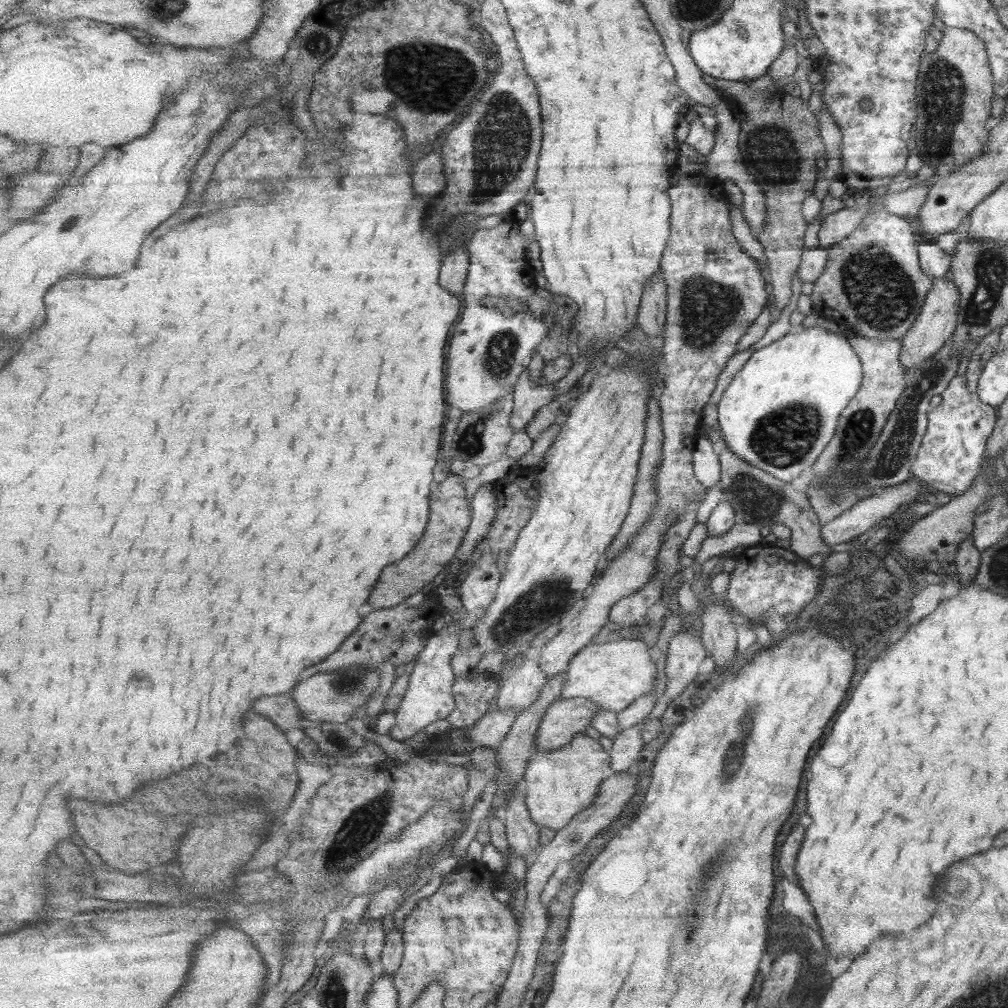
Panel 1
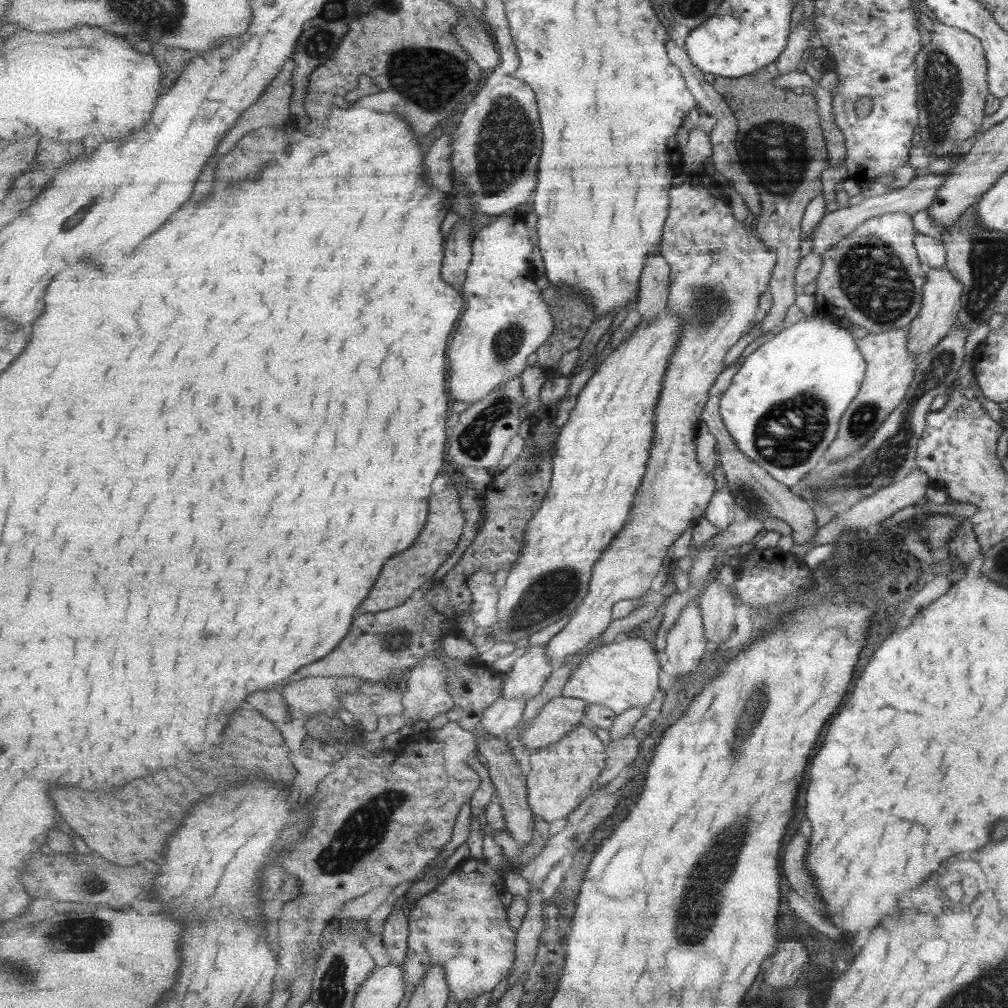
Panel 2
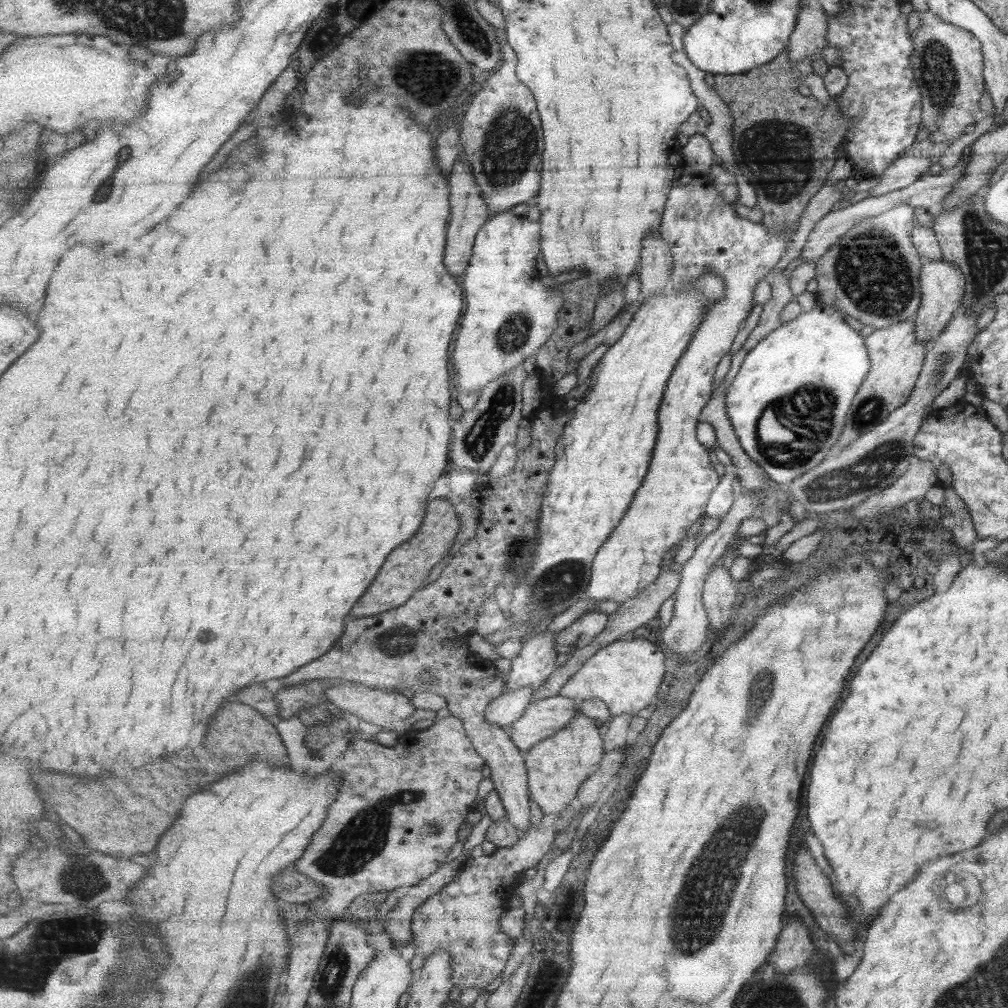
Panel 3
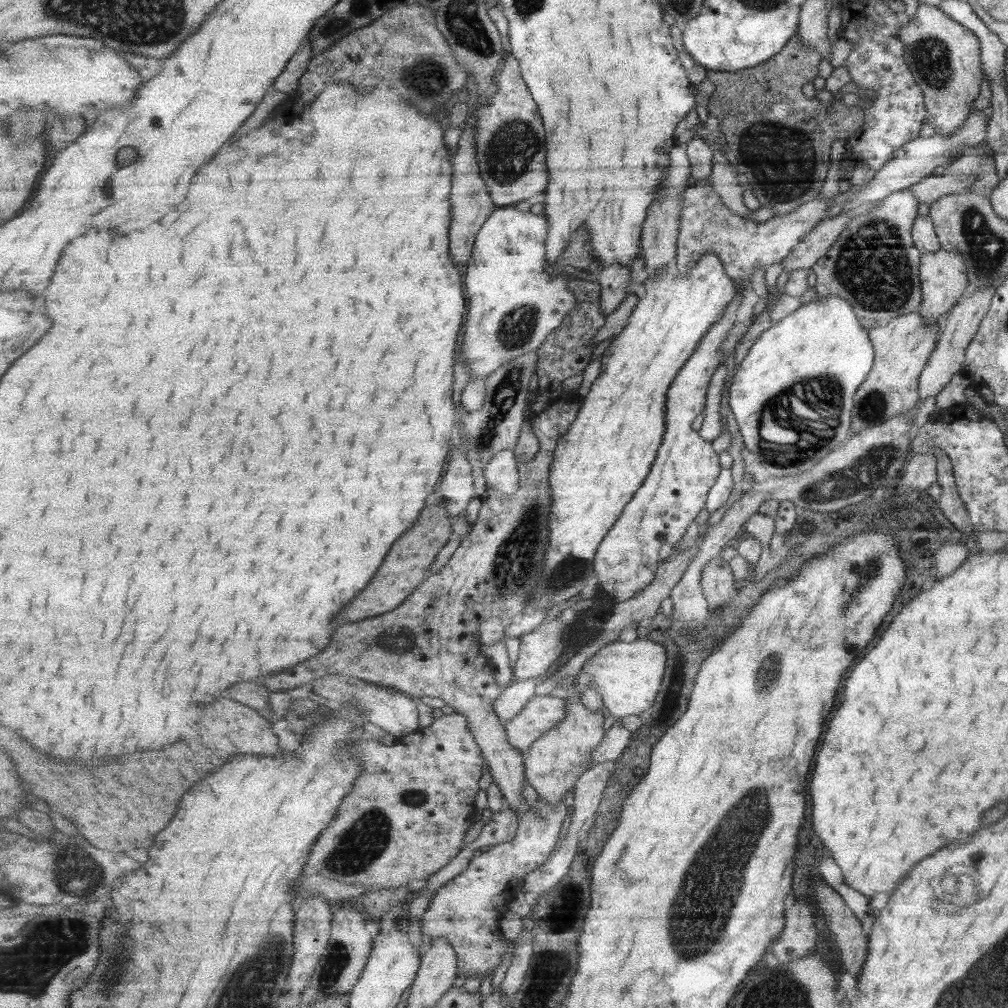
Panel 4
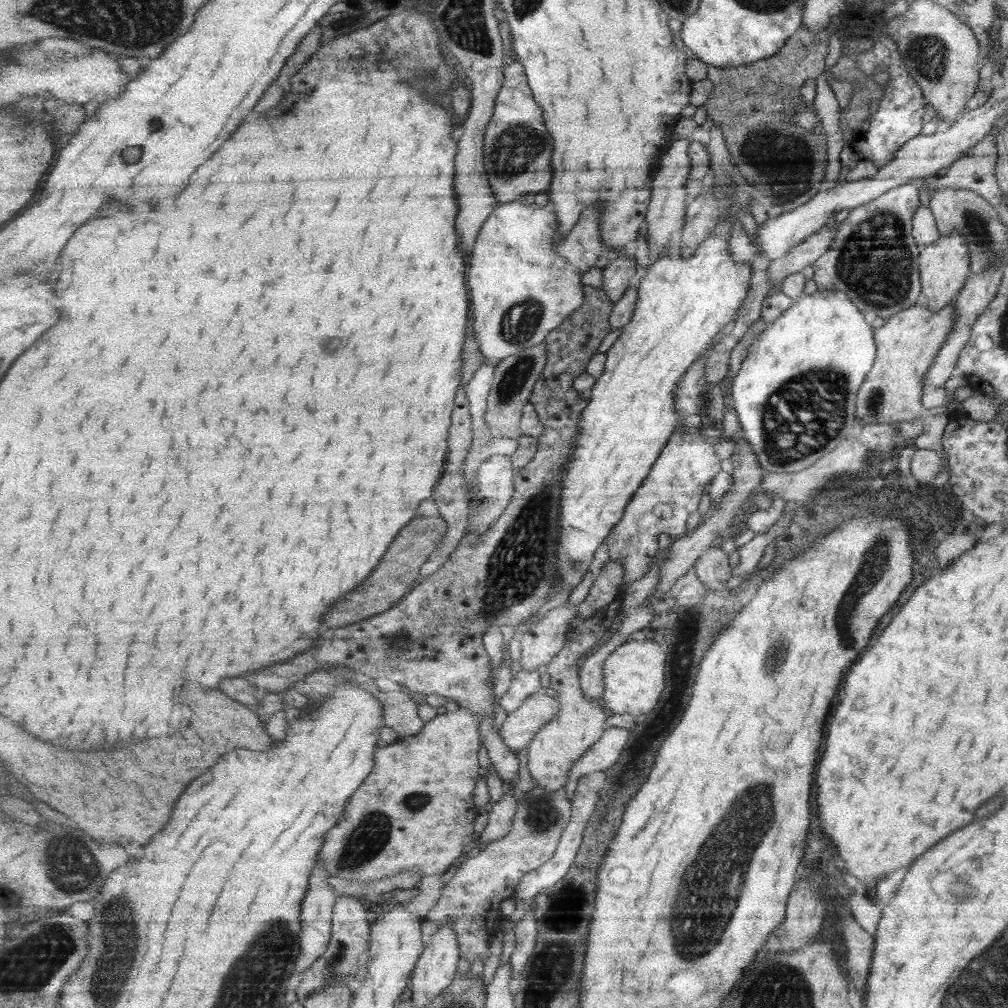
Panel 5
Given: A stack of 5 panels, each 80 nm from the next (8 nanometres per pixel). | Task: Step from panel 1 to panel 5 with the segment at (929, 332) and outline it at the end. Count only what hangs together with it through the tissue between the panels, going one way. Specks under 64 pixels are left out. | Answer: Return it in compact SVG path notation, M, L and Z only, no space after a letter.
M952 230L947 235L940 235L935 242L920 249L916 264L921 294L917 303L933 312L937 312L948 302L952 302L953 295L964 285L968 275L971 274L965 239L956 230Z

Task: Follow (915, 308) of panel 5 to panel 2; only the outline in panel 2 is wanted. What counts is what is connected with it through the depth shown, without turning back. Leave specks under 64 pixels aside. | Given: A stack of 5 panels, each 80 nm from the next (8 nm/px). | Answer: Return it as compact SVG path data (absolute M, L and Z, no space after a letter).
M907 327L892 328L877 334L867 333L854 340L866 364L864 377L856 395L839 420L839 438L835 438L835 442L831 442L831 450L823 454L825 462L835 462L859 450L871 438L883 419L903 400L917 362L917 355L906 351L906 334Z

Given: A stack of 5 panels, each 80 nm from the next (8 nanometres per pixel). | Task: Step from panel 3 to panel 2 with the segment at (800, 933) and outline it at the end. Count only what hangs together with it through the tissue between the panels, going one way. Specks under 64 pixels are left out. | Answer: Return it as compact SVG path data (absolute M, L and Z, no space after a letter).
M785 940L781 948L775 952L773 958L773 970L767 974L767 982L773 988L791 986L797 980L797 974L801 972L801 966L807 962L807 952L801 942L797 940Z

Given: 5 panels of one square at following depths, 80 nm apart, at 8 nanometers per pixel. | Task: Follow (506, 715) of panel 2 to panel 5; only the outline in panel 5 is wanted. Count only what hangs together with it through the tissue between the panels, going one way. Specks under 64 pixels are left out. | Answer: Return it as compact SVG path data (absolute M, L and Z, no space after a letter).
M520 670L512 680L511 688L501 697L500 704L508 714L517 710L527 698L542 691L541 670Z

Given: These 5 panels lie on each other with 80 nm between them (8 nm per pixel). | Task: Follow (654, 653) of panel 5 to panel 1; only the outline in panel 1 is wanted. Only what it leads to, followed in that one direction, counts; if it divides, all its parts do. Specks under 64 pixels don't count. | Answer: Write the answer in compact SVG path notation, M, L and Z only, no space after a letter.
M638 637L637 639L624 638L612 642L587 645L573 657L566 674L561 694L562 699L583 697L597 703L602 709L620 713L631 703L637 702L639 698L647 698L651 694L655 694L659 668L657 663L651 660L649 646Z

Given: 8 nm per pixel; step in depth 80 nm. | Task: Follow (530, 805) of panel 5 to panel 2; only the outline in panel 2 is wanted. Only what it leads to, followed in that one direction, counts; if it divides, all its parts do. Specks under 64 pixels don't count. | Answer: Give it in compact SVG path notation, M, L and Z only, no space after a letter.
M537 837L530 844L522 847L522 854L516 858L510 858L503 853L506 859L505 865L495 869L484 859L470 859L466 867L461 867L461 872L453 872L447 875L435 891L425 897L421 897L409 913L410 935L408 938L408 954L405 963L404 981L408 991L413 991L424 979L428 970L434 964L440 964L446 972L446 979L450 986L450 996L456 999L458 1005L473 1002L480 994L491 992L505 976L512 970L516 961L517 934L507 922L507 907L501 902L501 893L505 890L505 873L514 871L517 865L525 866L535 857L539 856L550 838Z

